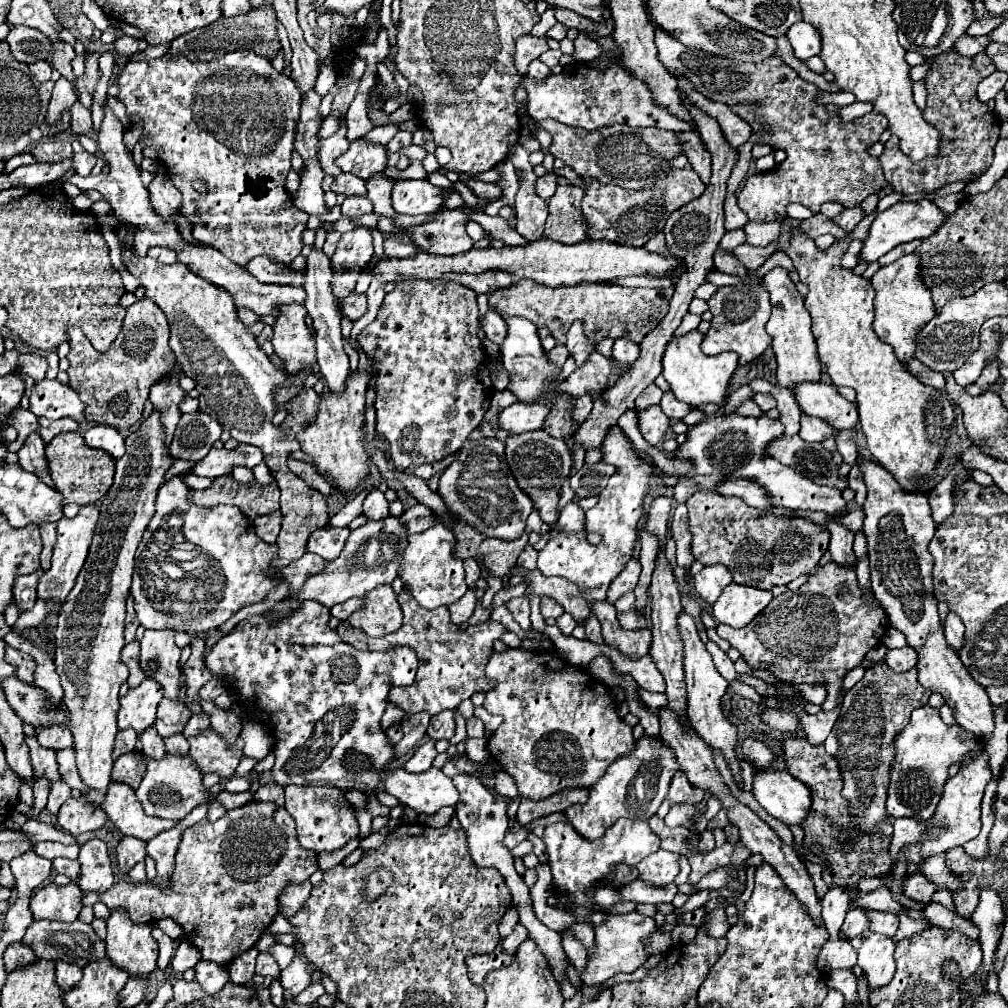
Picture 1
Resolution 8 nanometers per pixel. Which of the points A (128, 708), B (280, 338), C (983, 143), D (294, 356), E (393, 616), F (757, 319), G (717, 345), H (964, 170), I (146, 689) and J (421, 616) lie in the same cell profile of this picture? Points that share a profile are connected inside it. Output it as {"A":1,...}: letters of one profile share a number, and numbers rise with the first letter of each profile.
{"A":1,"B":2,"C":3,"D":2,"E":4,"F":5,"G":5,"H":3,"I":1,"J":6}

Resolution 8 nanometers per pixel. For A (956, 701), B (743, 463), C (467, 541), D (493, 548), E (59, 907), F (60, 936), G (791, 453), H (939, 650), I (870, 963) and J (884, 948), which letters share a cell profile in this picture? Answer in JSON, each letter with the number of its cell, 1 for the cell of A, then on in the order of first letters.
{"A":1,"B":2,"C":3,"D":3,"E":4,"F":5,"G":6,"H":1,"I":7,"J":7}

